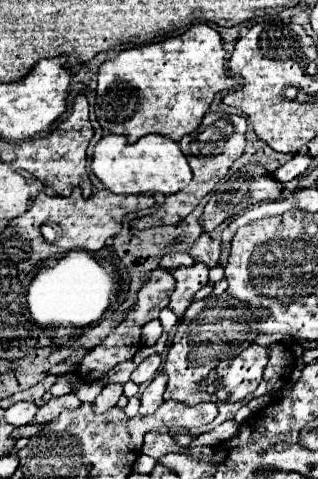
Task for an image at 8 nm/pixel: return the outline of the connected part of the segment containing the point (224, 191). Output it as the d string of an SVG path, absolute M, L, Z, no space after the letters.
M248 163L242 169L238 169L236 173L230 173L226 179L222 179L216 189L210 193L208 203L204 207L204 213L200 217L200 223L204 227L204 231L214 231L220 223L224 223L226 219L234 217L234 209L242 211L248 207L254 207L256 203L262 201L278 201L282 199L282 183L276 181L262 163Z

